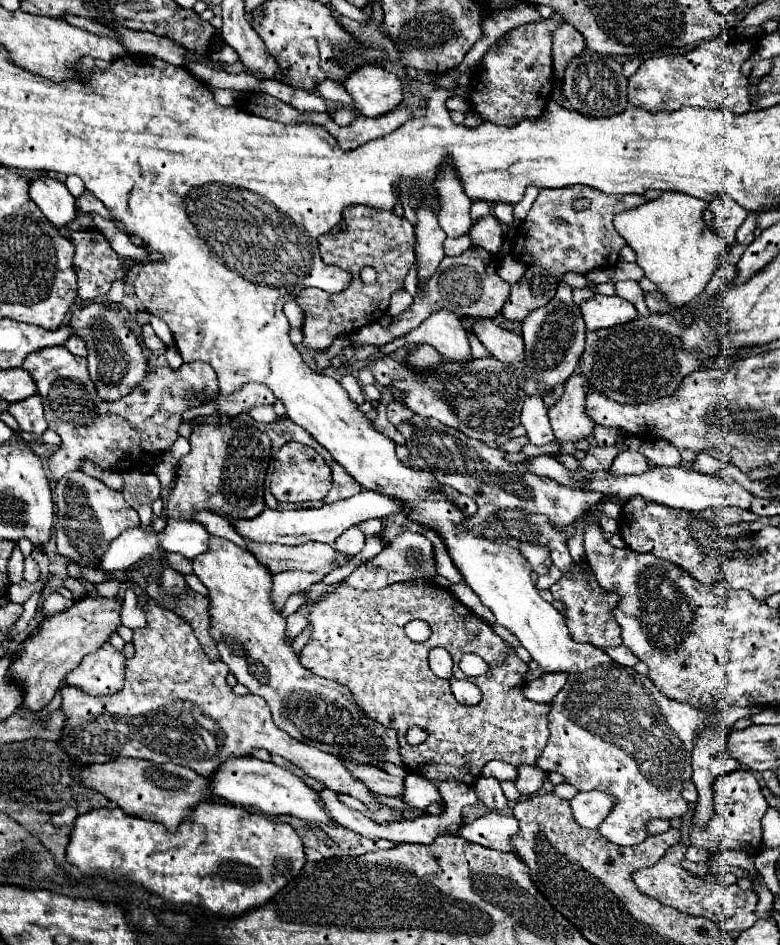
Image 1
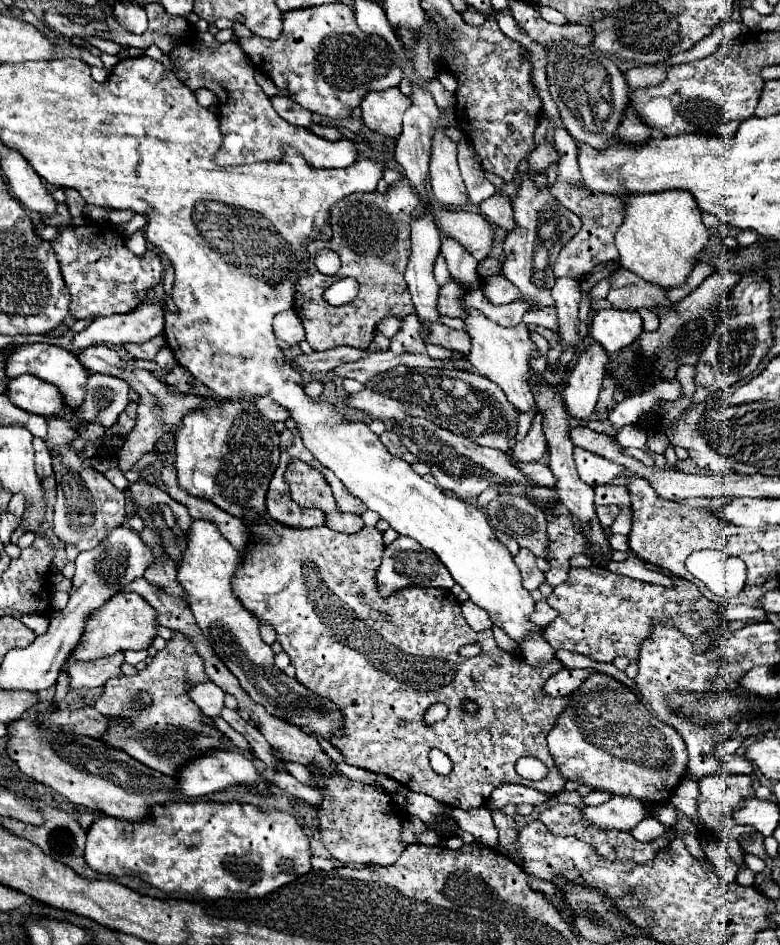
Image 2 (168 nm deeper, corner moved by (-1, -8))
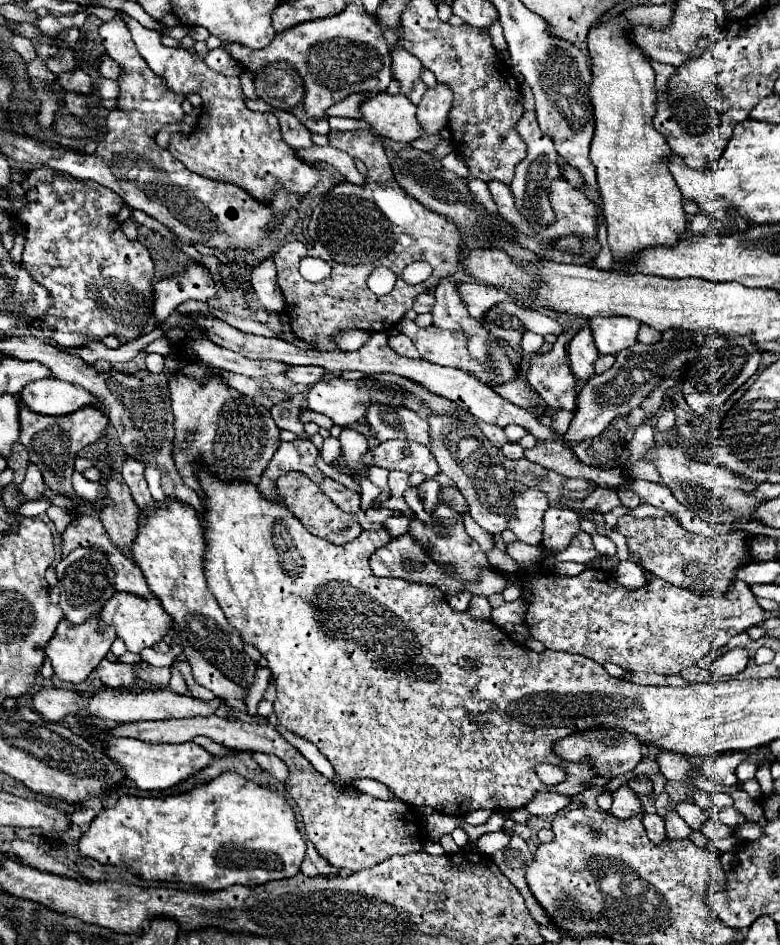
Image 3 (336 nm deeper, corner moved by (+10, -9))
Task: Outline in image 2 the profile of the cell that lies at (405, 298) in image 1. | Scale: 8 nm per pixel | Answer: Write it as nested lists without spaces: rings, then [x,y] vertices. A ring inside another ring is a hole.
[[[384,317],[384,321],[380,321],[380,325],[376,325],[376,331],[384,333],[386,337],[394,337],[400,331],[402,319],[400,317]]]

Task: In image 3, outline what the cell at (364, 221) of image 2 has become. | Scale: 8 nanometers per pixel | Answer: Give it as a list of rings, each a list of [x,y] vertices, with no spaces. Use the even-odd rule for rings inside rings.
[[[331,130],[329,144],[337,150],[347,152],[351,158],[359,158],[367,166],[365,184],[355,186],[349,182],[341,182],[341,184],[333,186],[331,192],[323,196],[323,200],[317,204],[317,208],[311,214],[311,220],[307,226],[307,234],[311,236],[311,246],[307,246],[303,242],[287,242],[273,256],[273,262],[277,268],[277,284],[283,290],[283,296],[287,302],[285,312],[289,314],[291,330],[297,338],[313,344],[319,350],[335,350],[337,346],[333,342],[333,336],[335,336],[335,332],[341,332],[341,330],[369,330],[369,332],[381,330],[381,332],[385,332],[385,330],[391,330],[393,326],[397,326],[401,322],[401,318],[405,316],[405,312],[411,308],[413,298],[417,294],[421,294],[425,290],[435,290],[437,282],[441,278],[447,278],[459,270],[459,266],[461,266],[459,258],[461,258],[461,250],[463,250],[461,234],[455,224],[445,222],[443,216],[427,210],[415,198],[411,198],[405,190],[401,190],[397,186],[389,160],[387,160],[387,154],[385,154],[385,146],[379,140],[379,136],[375,136],[369,130],[357,130],[357,132]],[[305,256],[315,256],[315,258],[325,260],[331,266],[331,276],[317,284],[307,282],[299,274],[299,262]],[[415,260],[429,262],[433,266],[433,274],[427,282],[423,282],[419,286],[407,286],[401,278],[401,272],[407,264],[411,264]],[[379,266],[387,266],[397,274],[397,284],[391,290],[391,294],[387,294],[387,296],[373,296],[373,292],[365,284],[365,280],[373,272],[373,268],[379,268]]]

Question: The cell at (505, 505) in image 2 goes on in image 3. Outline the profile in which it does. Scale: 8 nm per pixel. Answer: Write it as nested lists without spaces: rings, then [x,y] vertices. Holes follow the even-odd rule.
[[[431,414],[429,422],[429,450],[435,456],[443,474],[447,474],[457,490],[465,496],[469,504],[469,512],[473,520],[487,532],[499,534],[507,528],[513,506],[513,490],[507,486],[507,470],[503,464],[503,454],[497,446],[493,446],[473,416],[459,418],[459,416],[437,416]]]

